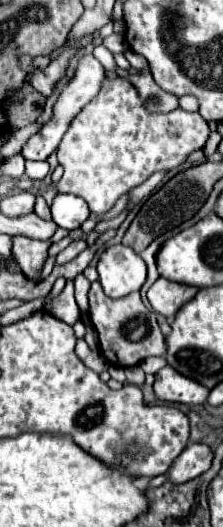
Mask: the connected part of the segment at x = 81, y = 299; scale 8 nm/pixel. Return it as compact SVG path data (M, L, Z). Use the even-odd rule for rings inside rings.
M78 273L76 279L74 279L74 287L76 287L76 303L78 303L80 311L82 311L82 315L88 317L88 289L90 289L90 281L82 273Z

